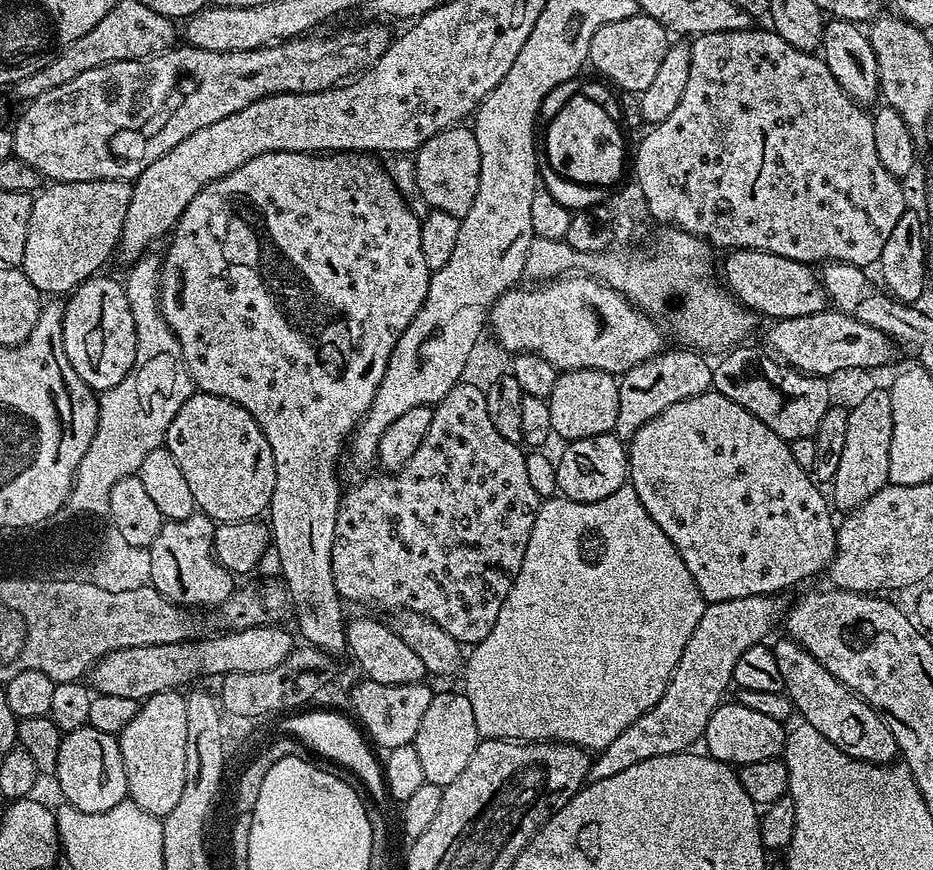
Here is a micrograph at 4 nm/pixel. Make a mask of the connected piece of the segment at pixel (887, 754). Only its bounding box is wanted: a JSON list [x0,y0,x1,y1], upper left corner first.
[771,638,898,764]

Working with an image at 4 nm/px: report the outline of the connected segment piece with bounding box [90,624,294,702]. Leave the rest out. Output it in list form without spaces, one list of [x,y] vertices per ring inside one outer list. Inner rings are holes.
[[[259,624],[253,628],[224,630],[221,636],[208,636],[197,644],[181,642],[119,648],[92,665],[90,684],[99,694],[118,694],[121,698],[134,698],[137,702],[143,702],[159,692],[183,689],[183,684],[191,685],[195,676],[223,678],[231,672],[269,672],[277,668],[294,647],[291,634],[280,627],[284,626]]]

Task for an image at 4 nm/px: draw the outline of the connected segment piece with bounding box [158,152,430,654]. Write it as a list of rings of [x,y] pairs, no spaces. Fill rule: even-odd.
[[[267,152],[250,158],[250,162],[238,166],[238,170],[211,180],[203,190],[194,194],[190,206],[186,206],[186,210],[176,222],[174,235],[167,241],[169,244],[164,252],[164,260],[162,256],[158,264],[160,312],[175,334],[176,341],[182,346],[182,354],[188,373],[192,375],[193,385],[199,391],[221,396],[245,408],[254,418],[254,422],[258,422],[262,434],[266,434],[266,442],[270,442],[276,471],[274,494],[267,511],[267,515],[272,516],[270,544],[274,549],[274,556],[276,552],[280,559],[280,572],[284,575],[282,583],[294,612],[296,608],[296,624],[304,635],[303,639],[329,654],[340,651],[343,653],[348,646],[343,608],[345,605],[338,594],[332,573],[332,547],[342,495],[336,467],[340,464],[340,455],[343,452],[345,455],[352,433],[360,425],[361,418],[370,410],[374,394],[378,394],[378,386],[386,374],[388,359],[398,338],[402,338],[402,330],[406,330],[406,326],[414,322],[414,314],[418,314],[418,310],[422,310],[422,302],[426,302],[430,275],[426,257],[422,254],[421,217],[415,216],[411,206],[404,201],[407,200],[405,193],[401,192],[392,179],[391,171],[387,167],[383,168],[376,160],[379,159],[375,155],[358,152],[333,152],[324,155]]]

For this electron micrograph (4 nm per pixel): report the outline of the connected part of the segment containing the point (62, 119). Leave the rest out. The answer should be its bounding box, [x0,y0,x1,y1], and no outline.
[13,22,393,184]

